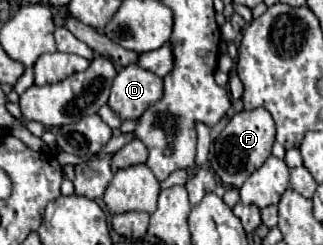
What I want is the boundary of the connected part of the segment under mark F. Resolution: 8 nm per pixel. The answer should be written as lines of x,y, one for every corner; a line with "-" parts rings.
266,109
236,113
214,143
214,157
212,157
214,173
220,177
224,185
238,189
272,155
274,137
276,137
274,119
270,117
270,113
266,113

